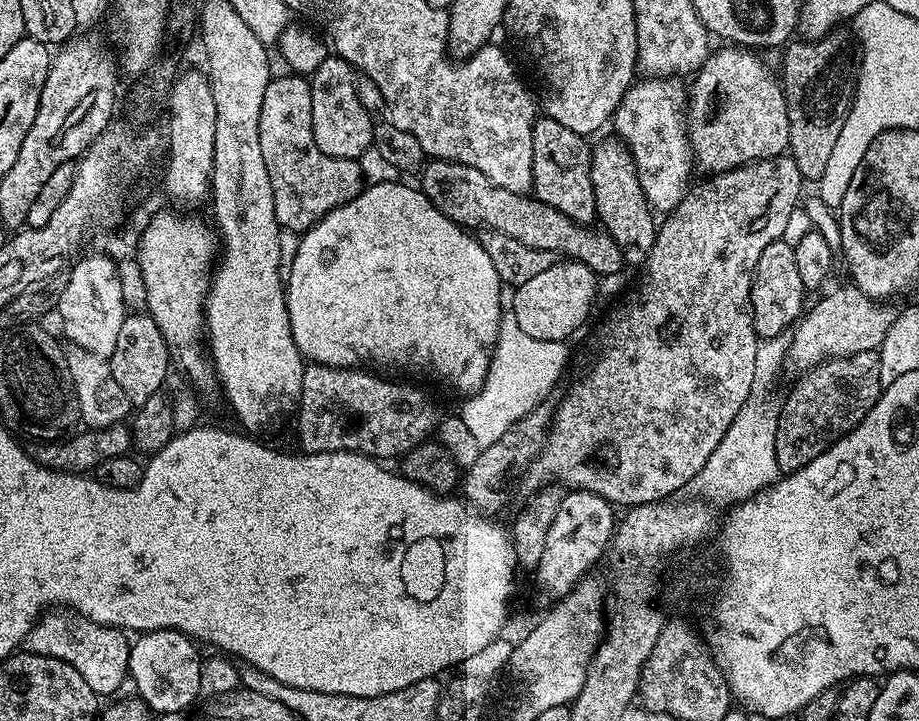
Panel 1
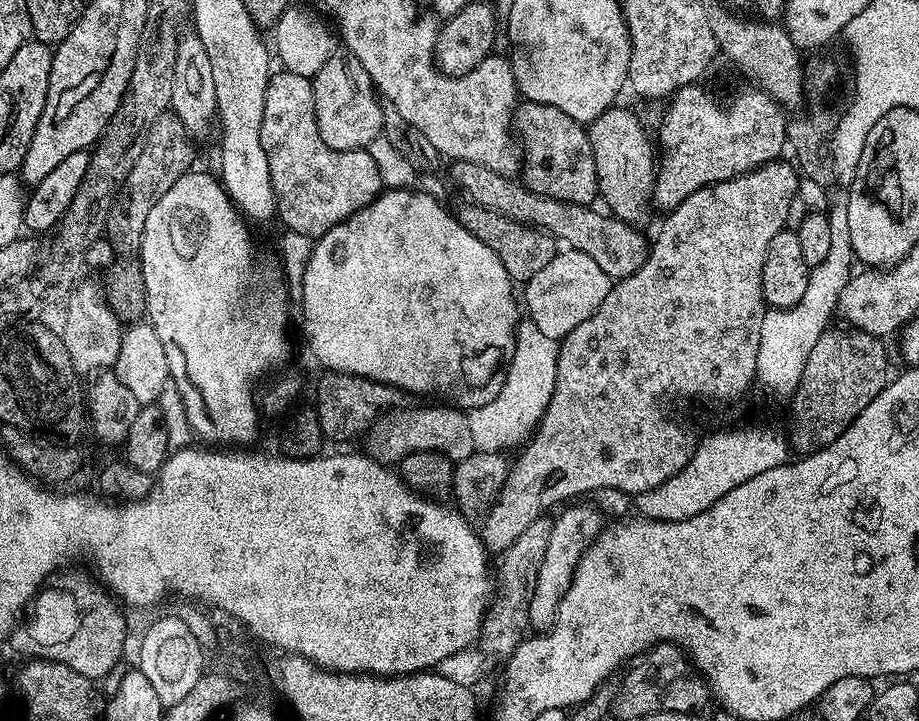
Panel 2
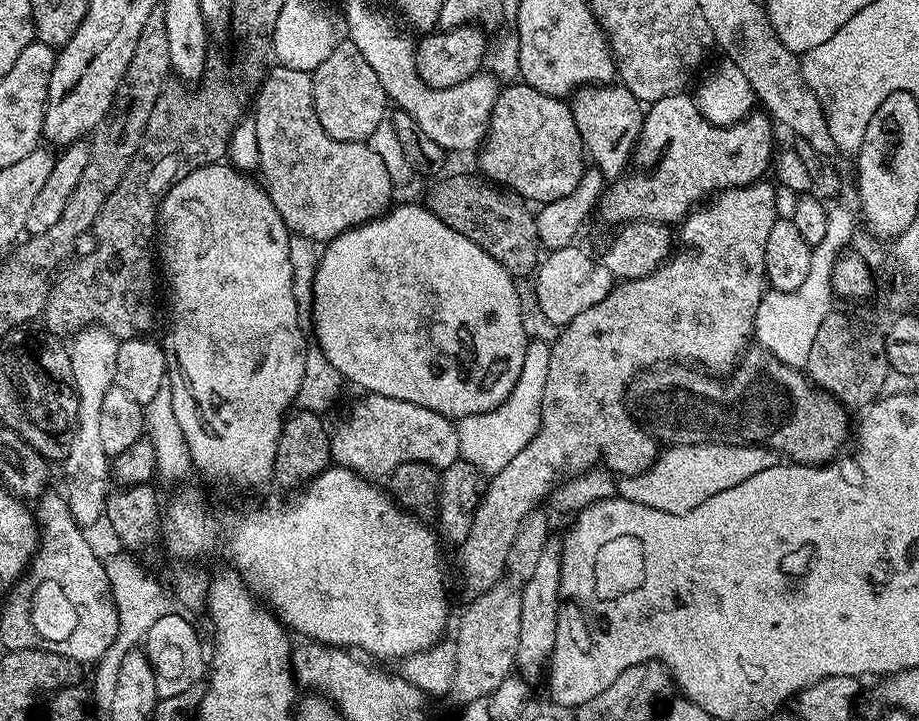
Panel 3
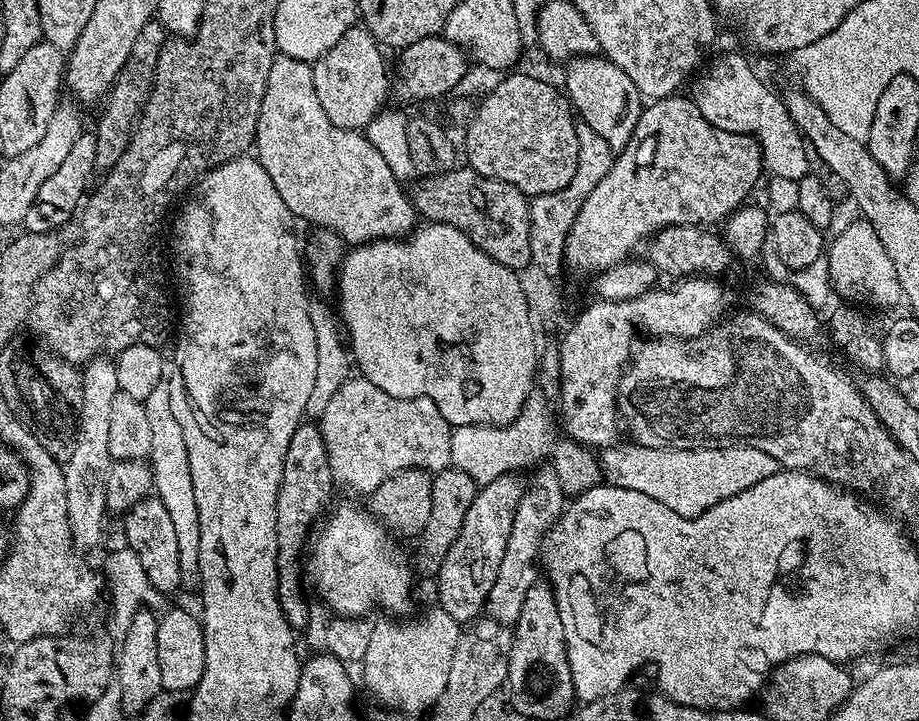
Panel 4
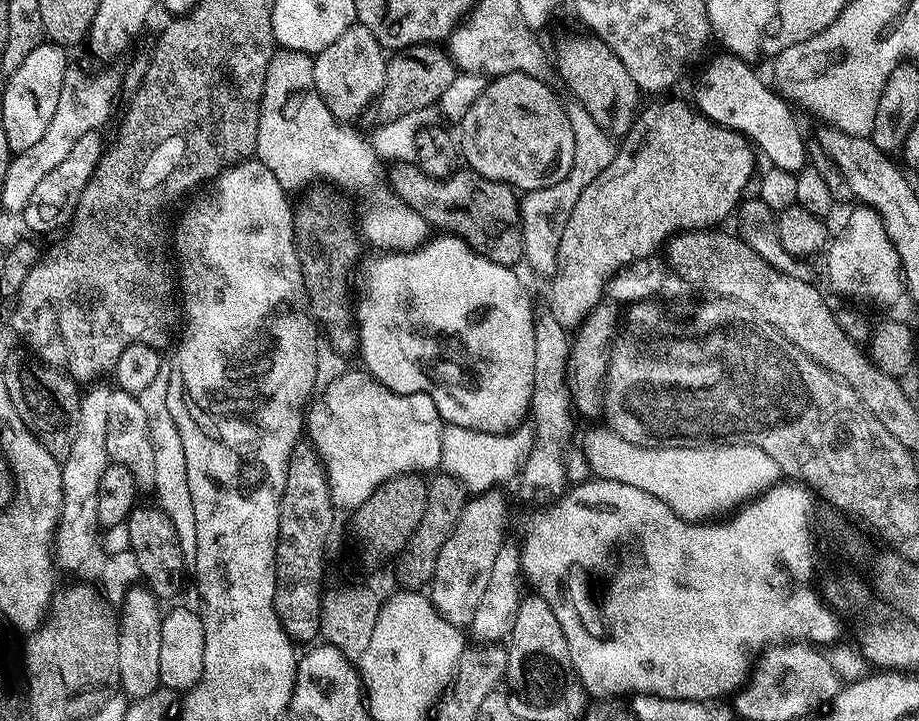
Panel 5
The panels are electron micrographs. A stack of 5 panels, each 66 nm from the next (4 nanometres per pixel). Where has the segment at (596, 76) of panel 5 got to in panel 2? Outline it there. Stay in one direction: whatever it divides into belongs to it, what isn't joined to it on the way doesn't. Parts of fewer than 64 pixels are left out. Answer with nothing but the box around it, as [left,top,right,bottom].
[586,106,654,226]

